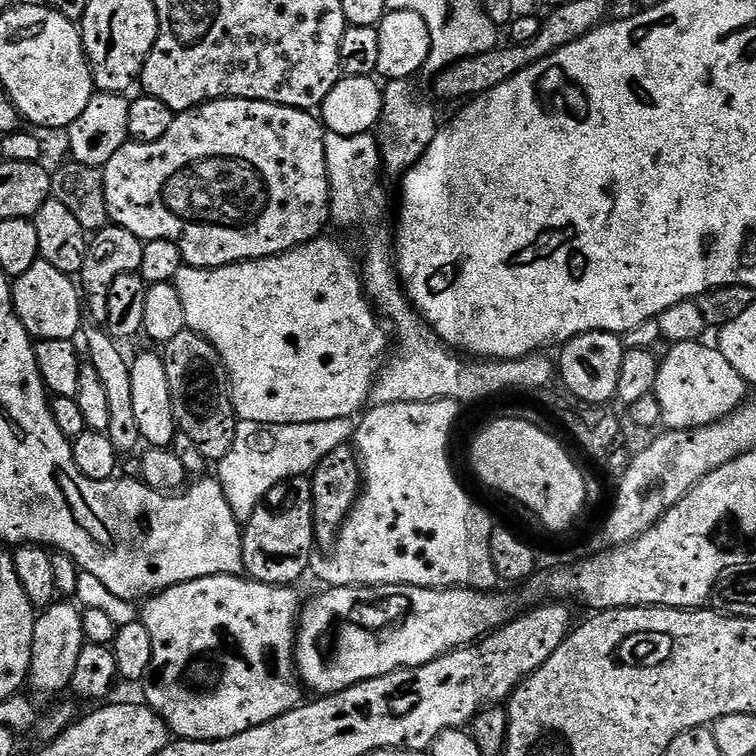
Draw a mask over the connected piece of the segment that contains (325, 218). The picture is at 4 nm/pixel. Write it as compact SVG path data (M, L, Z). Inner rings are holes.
M210 100L188 112L177 112L170 122L170 130L158 138L158 142L137 144L129 142L121 146L118 154L110 158L102 171L106 186L106 206L109 221L117 228L130 230L142 241L169 240L178 246L189 268L221 268L227 264L241 264L243 260L261 260L267 256L280 256L300 244L308 244L329 227L332 210L332 195L326 170L326 129L311 111L302 108L287 108L261 100Z

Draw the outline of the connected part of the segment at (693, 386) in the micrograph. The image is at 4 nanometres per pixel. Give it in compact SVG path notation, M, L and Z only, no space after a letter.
M673 343L668 348L668 357L659 361L654 391L660 407L660 424L665 429L677 432L717 424L745 403L750 395L748 381L738 374L738 370L734 370L734 366L730 366L730 362L726 362L719 347L712 345L711 348L706 343Z

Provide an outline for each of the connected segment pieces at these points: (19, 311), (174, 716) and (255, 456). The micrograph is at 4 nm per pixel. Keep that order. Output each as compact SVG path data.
M38 259L26 274L15 277L12 284L12 304L16 307L16 316L28 335L36 340L75 341L76 331L80 328L82 316L82 292L73 277L54 270L50 262Z
M207 576L165 588L163 592L149 595L142 604L142 623L150 630L152 643L152 661L148 667L144 696L149 708L155 710L168 724L169 733L181 740L228 740L232 736L241 736L252 728L262 726L282 714L292 711L301 703L302 685L296 666L296 629L302 607L302 599L292 586L261 584L260 581L239 576Z
M334 418L305 424L237 423L234 446L218 461L218 479L237 520L247 522L254 510L274 490L278 478L308 476L322 458L345 447L353 439L354 424L349 418Z

